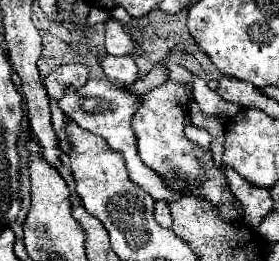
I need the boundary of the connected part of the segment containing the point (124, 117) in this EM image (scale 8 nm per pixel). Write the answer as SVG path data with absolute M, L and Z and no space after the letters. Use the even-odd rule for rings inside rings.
M99 79L99 81L89 81L89 85L83 87L67 87L65 95L57 101L59 109L71 119L75 121L81 129L87 129L99 137L105 137L105 141L109 143L109 147L113 151L119 151L129 167L129 177L133 183L137 183L139 187L143 187L155 201L165 199L165 201L173 201L179 197L179 193L171 191L165 187L163 179L151 171L149 167L145 167L137 155L137 141L135 135L131 131L131 119L137 111L139 99L135 95L131 95L127 89L119 89L113 87L107 79Z

